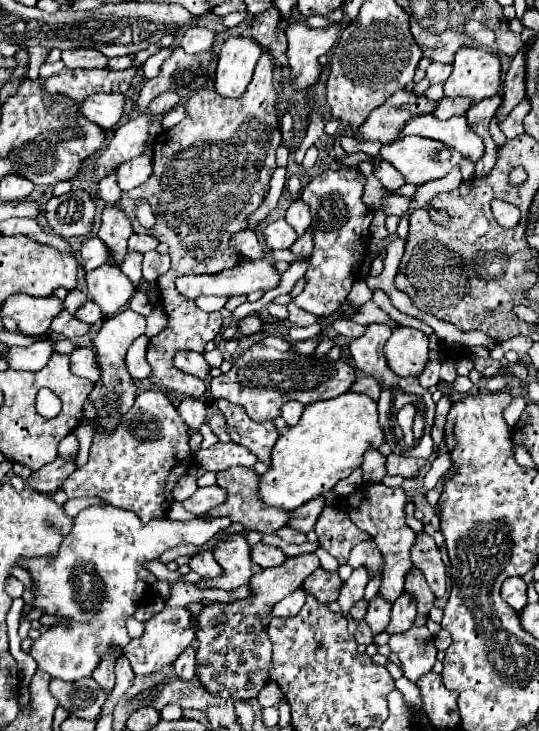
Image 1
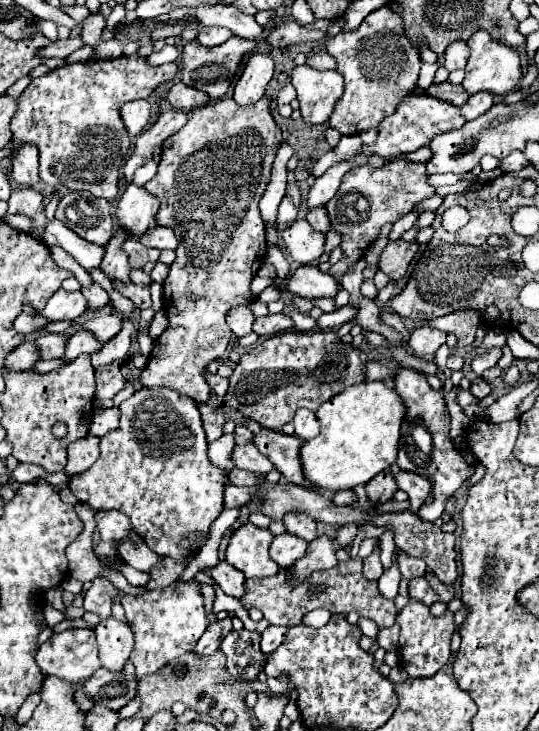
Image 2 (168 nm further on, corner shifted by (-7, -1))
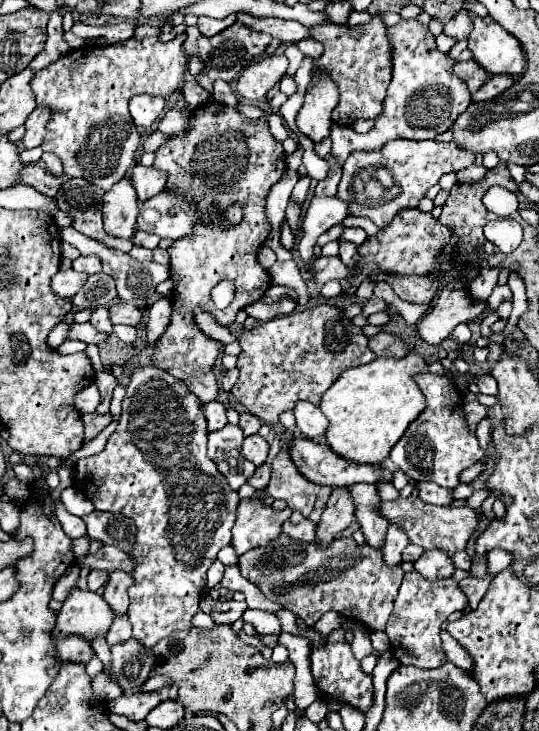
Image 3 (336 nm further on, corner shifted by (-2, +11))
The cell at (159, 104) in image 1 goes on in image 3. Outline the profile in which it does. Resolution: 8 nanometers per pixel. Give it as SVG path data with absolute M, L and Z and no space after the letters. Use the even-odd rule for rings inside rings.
M195 80L186 81L182 93L189 107L197 108L209 101L210 94Z

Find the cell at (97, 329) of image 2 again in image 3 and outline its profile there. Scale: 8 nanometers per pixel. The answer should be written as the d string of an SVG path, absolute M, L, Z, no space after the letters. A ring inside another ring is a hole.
M117 302L111 306L111 322L113 324L129 324L129 326L141 326L145 322L145 314L141 308L129 302Z

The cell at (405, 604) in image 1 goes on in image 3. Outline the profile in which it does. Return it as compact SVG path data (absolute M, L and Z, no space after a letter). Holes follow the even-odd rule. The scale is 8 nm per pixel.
M433 548L429 552L425 552L417 562L415 562L415 570L419 574L423 574L427 580L441 580L441 578L451 578L455 572L455 564L451 560L451 556L447 556L447 552Z

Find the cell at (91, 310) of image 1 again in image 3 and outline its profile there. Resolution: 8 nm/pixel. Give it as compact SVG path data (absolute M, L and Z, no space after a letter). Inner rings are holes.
M79 256L73 262L73 268L77 272L85 272L85 274L97 274L101 272L101 264L99 264L99 256Z

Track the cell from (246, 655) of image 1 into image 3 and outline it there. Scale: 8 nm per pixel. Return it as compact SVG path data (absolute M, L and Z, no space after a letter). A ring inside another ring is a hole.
M335 488L329 496L327 508L319 520L317 528L317 542L329 544L339 532L351 526L355 518L355 506L349 494L349 488Z

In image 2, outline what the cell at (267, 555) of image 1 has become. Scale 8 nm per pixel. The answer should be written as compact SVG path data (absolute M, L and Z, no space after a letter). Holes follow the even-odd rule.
M284 532L284 534L280 534L280 536L276 536L272 540L272 544L270 544L270 556L272 556L272 560L276 560L276 564L280 568L290 568L294 564L294 560L298 560L300 556L304 556L306 546L308 546L306 540Z

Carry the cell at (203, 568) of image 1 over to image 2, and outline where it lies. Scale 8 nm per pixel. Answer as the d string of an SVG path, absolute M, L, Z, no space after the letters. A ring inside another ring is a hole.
M220 560L216 566L206 568L204 572L210 574L228 596L234 596L234 598L240 598L242 596L242 592L244 592L242 590L244 574L240 570L236 570L234 566L228 566L224 560Z

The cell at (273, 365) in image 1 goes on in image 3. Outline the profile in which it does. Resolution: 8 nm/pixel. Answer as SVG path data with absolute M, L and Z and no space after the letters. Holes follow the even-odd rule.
M333 304L305 308L245 330L239 344L243 348L237 362L241 376L231 394L265 424L277 424L279 414L293 410L299 400L319 406L321 396L345 370L377 358L369 350L363 330L345 316L343 308Z

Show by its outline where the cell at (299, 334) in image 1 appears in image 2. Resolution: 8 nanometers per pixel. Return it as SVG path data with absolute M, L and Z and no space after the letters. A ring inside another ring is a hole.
M293 310L290 313L292 320L294 321L295 328L299 331L310 331L316 325L316 320L308 316L307 314L302 314L298 310Z

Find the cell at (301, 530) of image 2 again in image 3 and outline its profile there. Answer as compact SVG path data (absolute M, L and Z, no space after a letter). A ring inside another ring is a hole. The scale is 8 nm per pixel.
M287 444L281 446L271 468L273 468L271 470L271 482L267 486L269 496L287 500L289 508L301 512L303 516L309 516L313 512L317 490L315 490L313 482L309 482L307 478L303 478L299 474L297 466L293 464L293 460L289 456Z

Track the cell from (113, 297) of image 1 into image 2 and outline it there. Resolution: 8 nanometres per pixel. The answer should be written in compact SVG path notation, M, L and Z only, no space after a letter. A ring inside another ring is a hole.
M118 228L116 236L110 238L110 242L104 246L106 248L106 254L104 254L104 260L102 260L102 272L108 276L110 282L116 282L120 280L122 284L128 284L130 280L130 264L128 264L128 256L120 250L122 242L128 238L128 234Z

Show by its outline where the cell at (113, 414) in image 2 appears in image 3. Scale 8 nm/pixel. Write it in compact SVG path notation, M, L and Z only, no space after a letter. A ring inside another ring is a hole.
M99 372L97 378L95 378L95 384L97 384L99 394L101 394L101 404L97 406L96 412L105 414L105 412L109 412L111 392L113 392L113 388L117 386L117 380L115 380L115 376L111 376L109 372Z

